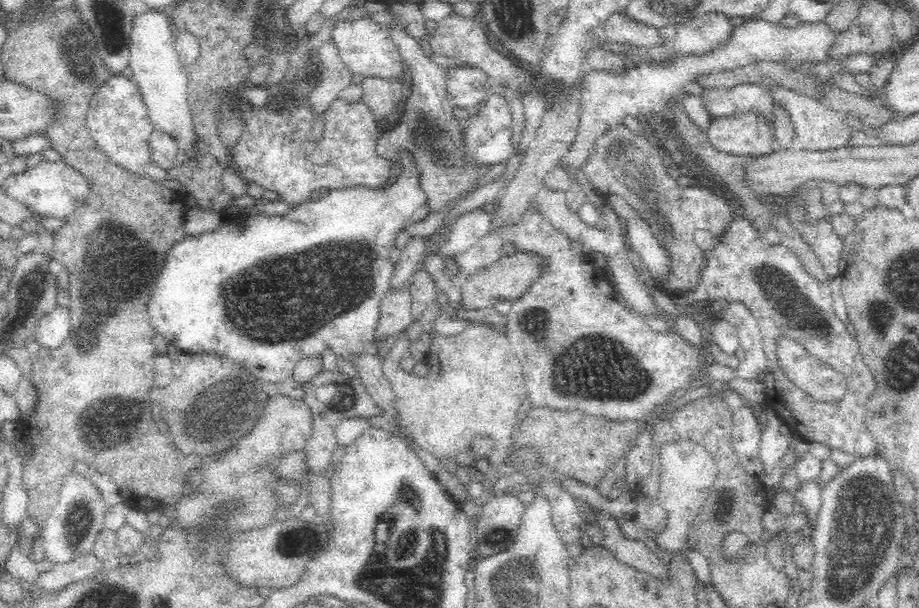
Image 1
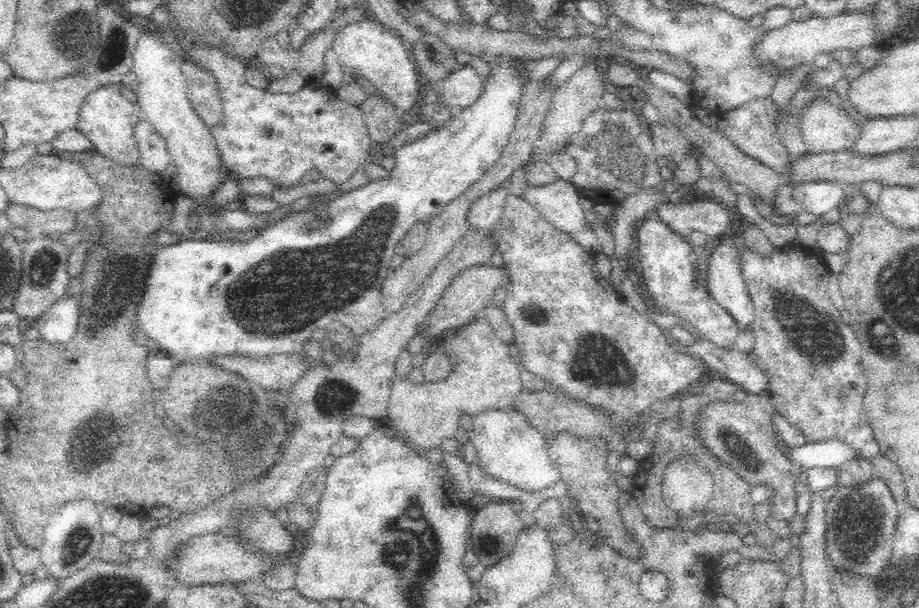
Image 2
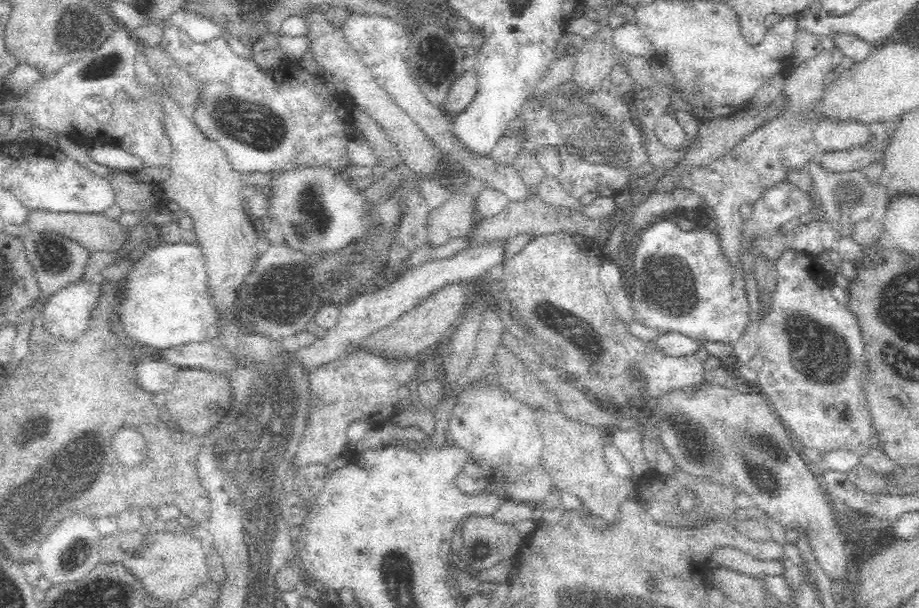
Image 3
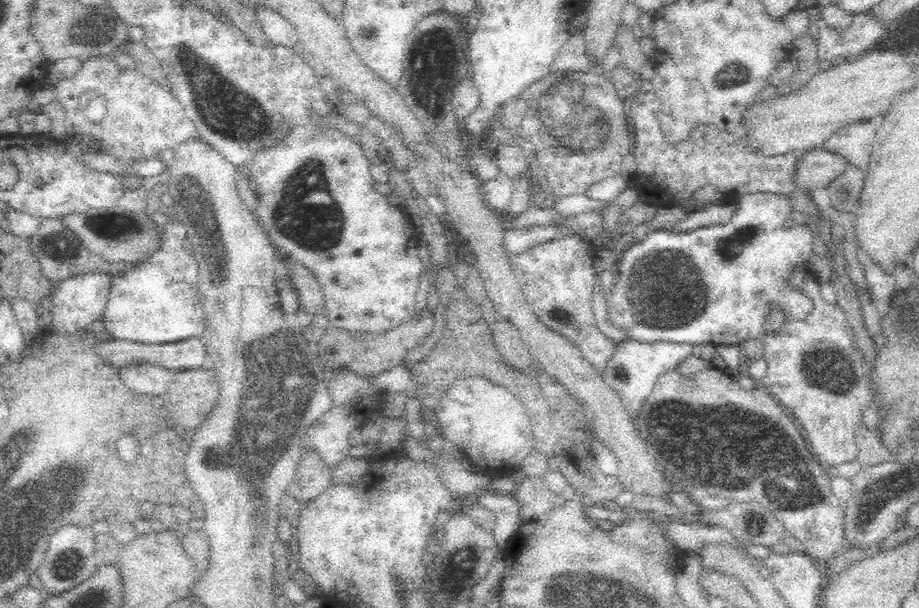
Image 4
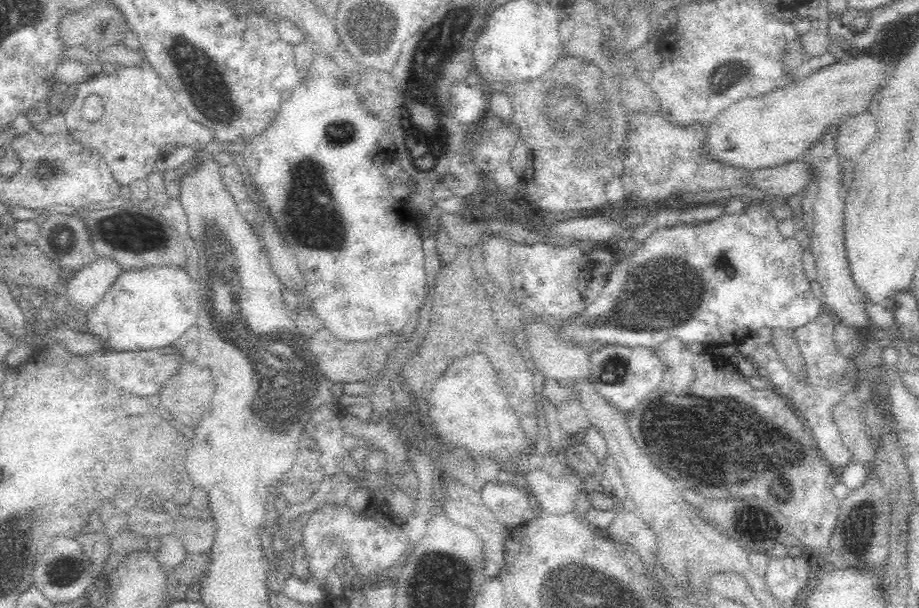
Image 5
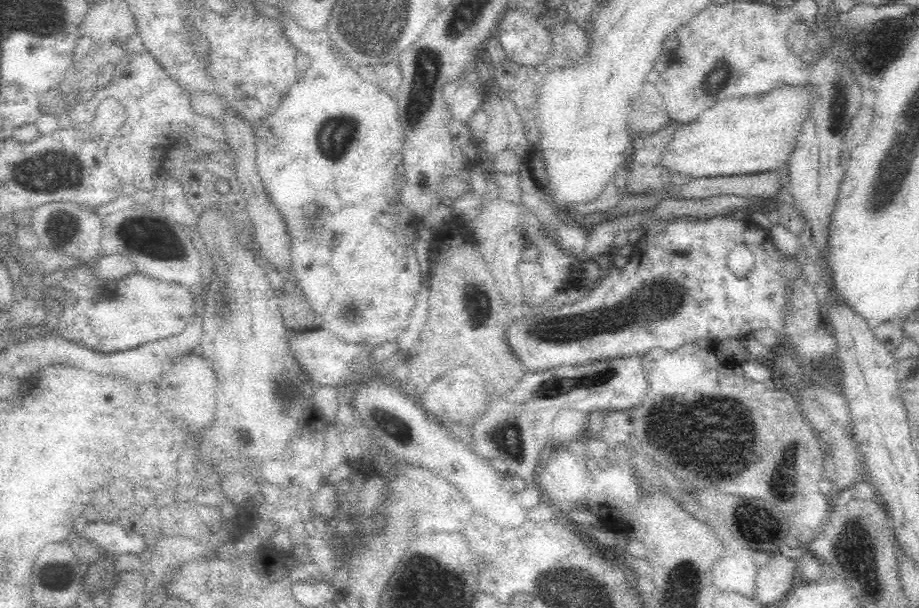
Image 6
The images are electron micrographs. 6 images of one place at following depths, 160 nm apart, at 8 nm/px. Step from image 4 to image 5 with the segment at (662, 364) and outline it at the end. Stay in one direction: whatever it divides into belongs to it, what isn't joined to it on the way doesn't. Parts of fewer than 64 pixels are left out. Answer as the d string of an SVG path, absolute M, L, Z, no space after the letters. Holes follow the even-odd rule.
M636 346L636 348L602 348L602 350L596 350L594 354L590 354L588 358L588 366L590 366L590 374L588 374L588 382L590 386L596 390L596 394L600 394L608 404L616 406L618 410L632 410L638 402L642 402L652 390L658 388L658 382L660 382L660 366L656 364L652 352L644 346ZM606 362L620 362L622 366L622 376L618 378L618 382L612 382L612 384L604 384L600 382L600 370Z

